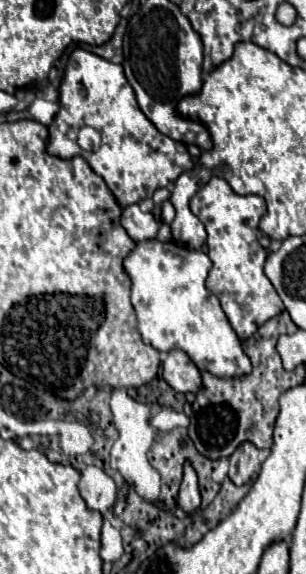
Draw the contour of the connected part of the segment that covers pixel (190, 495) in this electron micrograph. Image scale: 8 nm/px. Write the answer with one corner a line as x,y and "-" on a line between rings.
188,463
184,467
184,479
182,479
182,485
180,485
178,507
186,515
196,515
196,511
200,509
200,487
198,487
196,471

